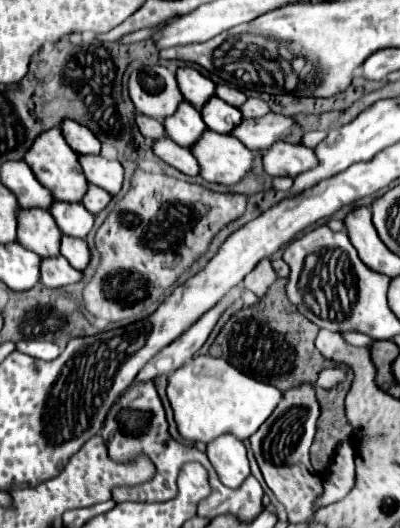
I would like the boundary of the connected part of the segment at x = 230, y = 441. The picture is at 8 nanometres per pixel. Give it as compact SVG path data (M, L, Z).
M221 434L215 440L207 442L205 450L209 462L213 464L221 484L227 488L237 488L249 476L247 450L241 440L231 434Z

